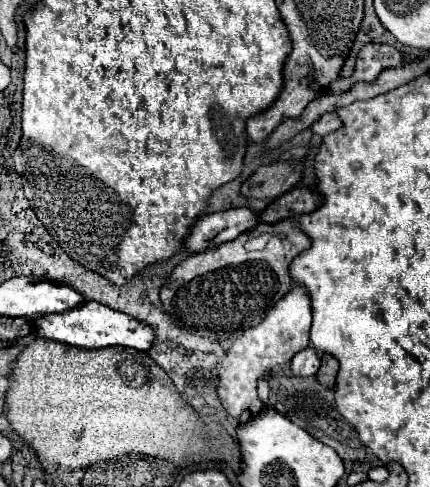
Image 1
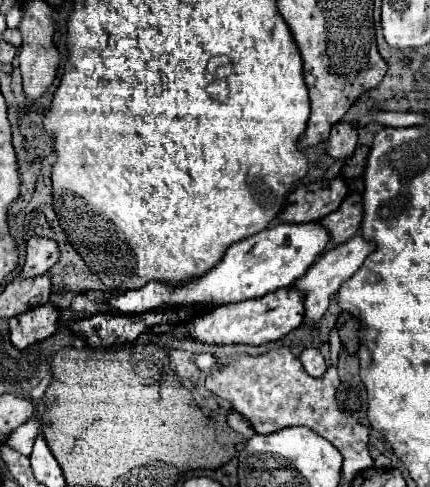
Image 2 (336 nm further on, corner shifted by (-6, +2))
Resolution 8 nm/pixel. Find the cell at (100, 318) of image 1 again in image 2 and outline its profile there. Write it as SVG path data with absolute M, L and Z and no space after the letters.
M288 286L280 288L278 292L270 292L262 298L250 298L222 308L218 306L212 312L194 318L190 324L190 334L200 342L216 342L216 344L240 342L260 346L286 336L290 330L298 328L302 320L304 320L304 294L298 288Z

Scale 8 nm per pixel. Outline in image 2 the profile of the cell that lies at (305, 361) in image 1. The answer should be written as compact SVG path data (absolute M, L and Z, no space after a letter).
M306 348L300 354L300 362L304 366L304 370L312 376L312 378L320 378L326 372L326 360L322 356L322 352L318 348Z

